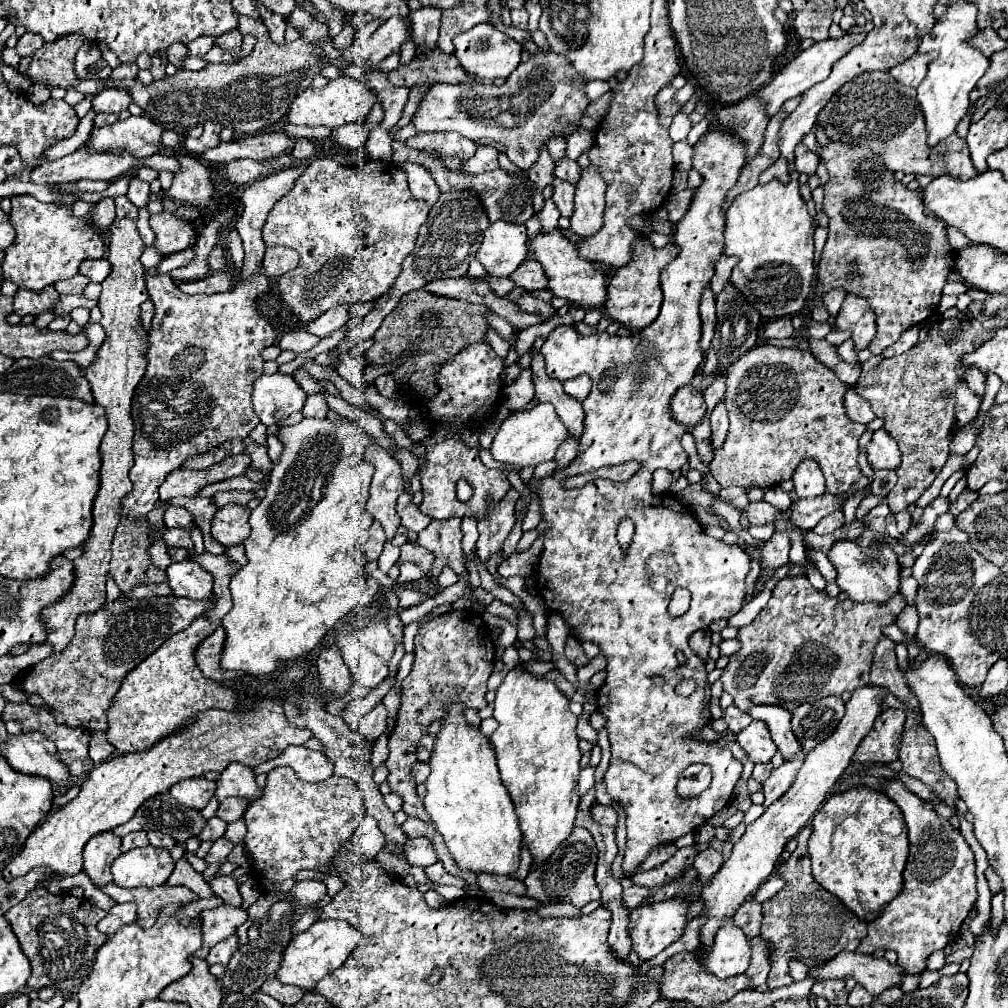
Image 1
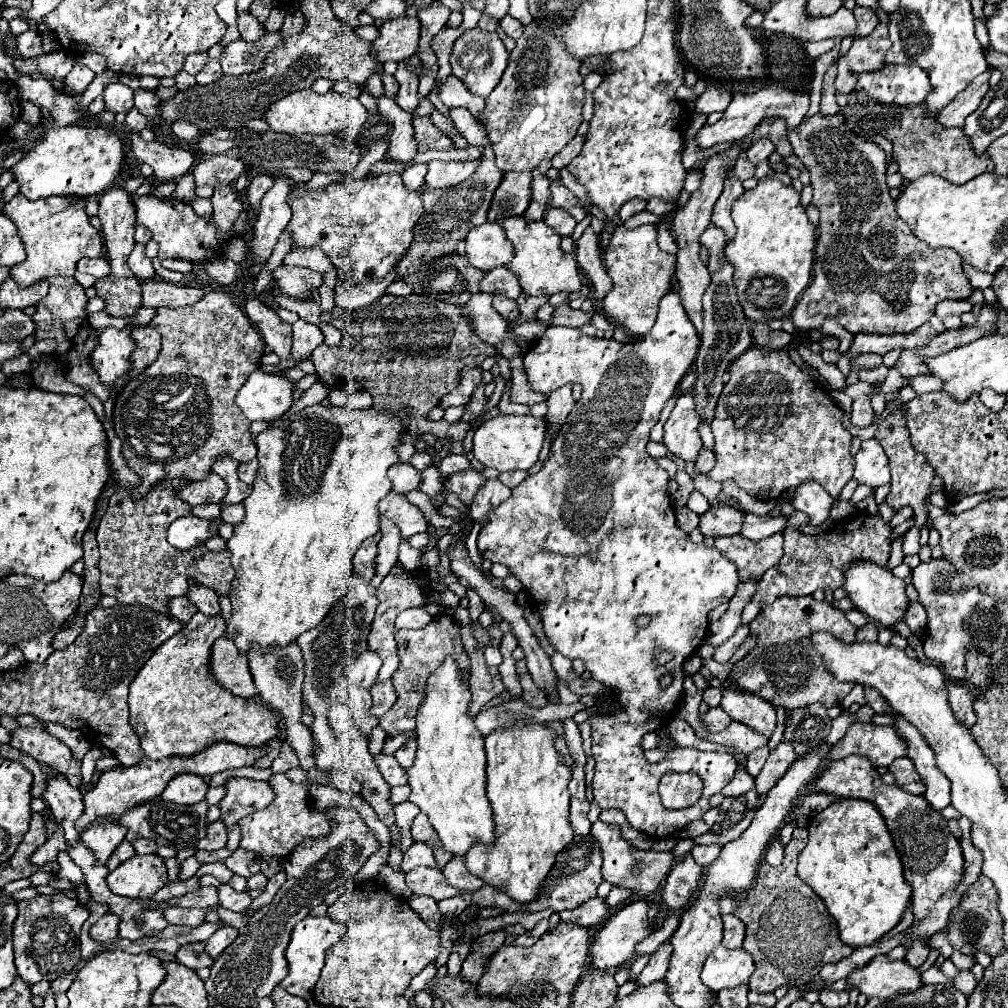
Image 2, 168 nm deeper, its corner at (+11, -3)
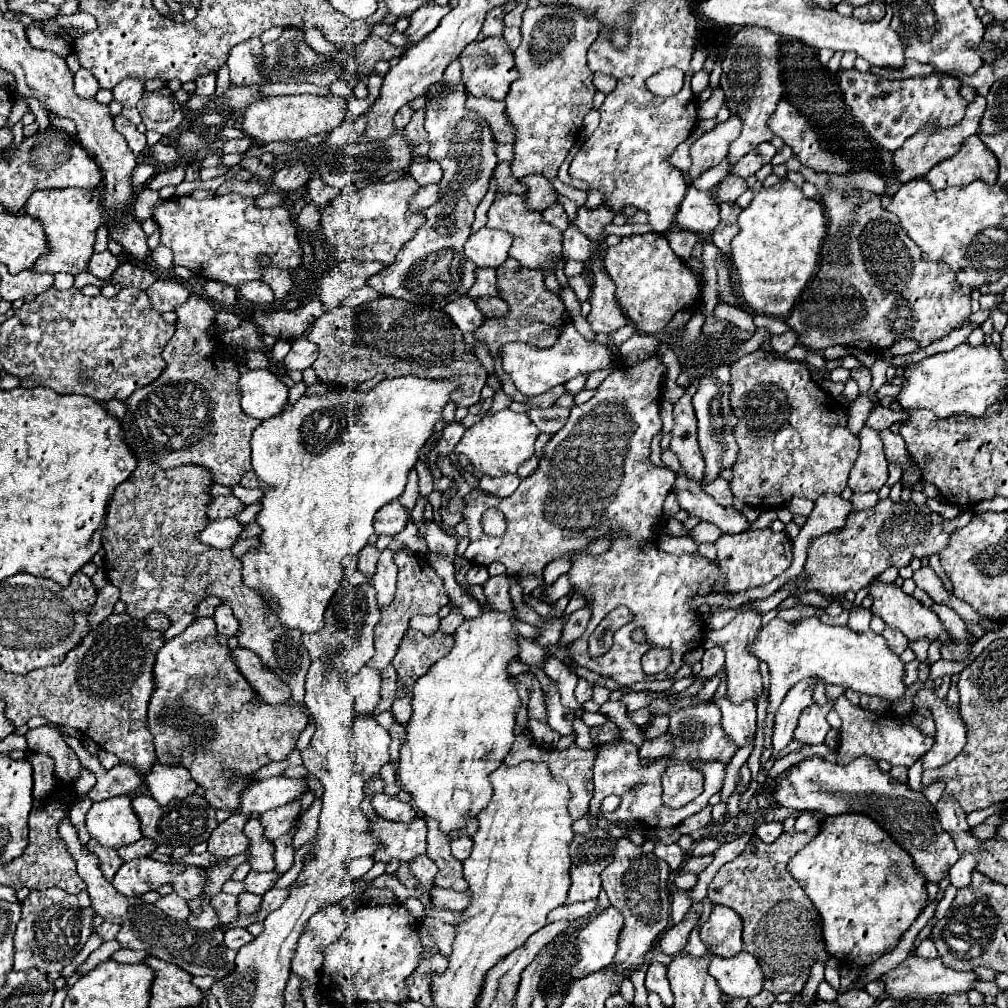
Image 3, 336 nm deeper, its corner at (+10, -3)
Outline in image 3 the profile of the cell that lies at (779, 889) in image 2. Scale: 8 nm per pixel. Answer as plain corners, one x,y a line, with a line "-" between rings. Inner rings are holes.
820,827
808,831
784,831
774,843
752,837
744,853
718,869
708,885
708,897
714,905
722,903
734,909
744,921
744,951
750,953
764,969
764,989
778,993
800,993
808,981
810,967
816,961
828,961
824,939
820,937
820,915
804,889
786,875
786,863
816,835
-
774,949
776,961
774,963

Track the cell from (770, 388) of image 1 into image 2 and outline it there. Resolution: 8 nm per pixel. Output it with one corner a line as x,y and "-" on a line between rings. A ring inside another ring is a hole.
749,347
729,367
731,379
719,395
715,407
715,419
711,423
715,435
715,467
707,473
709,479
725,483
735,481
749,495
761,497
763,501
777,499
783,491
795,489
799,483
813,479
819,481
827,493
837,499
843,485
853,477
853,457
849,455
851,433
843,427
843,411
833,399
819,387
809,373
801,371
787,355
785,349
763,351
761,347

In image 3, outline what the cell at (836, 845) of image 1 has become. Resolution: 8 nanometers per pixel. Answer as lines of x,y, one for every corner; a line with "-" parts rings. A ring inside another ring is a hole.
860,813
826,817
826,821
820,825
818,837
814,837
790,859
788,873
800,883
820,913
822,937
828,955
840,959
842,963
862,967
872,965
878,957
896,947
900,937
908,931
928,903
926,879
920,875
920,871
916,871
916,867
912,867
912,857
900,845
896,845
880,825

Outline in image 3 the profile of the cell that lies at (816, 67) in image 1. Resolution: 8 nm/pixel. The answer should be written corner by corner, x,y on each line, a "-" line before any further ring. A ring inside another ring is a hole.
730,117
726,123
718,123
714,131
704,133
692,147
690,147
690,159
692,165
688,169
688,177
694,181
698,179
704,171
716,167
724,157
730,147
730,143
740,135
740,119

